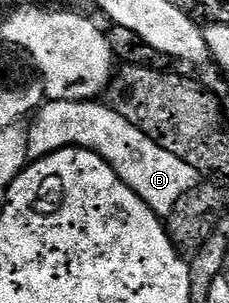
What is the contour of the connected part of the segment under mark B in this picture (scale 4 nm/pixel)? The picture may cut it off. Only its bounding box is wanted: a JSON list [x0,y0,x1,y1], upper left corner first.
[27,100,201,216]

